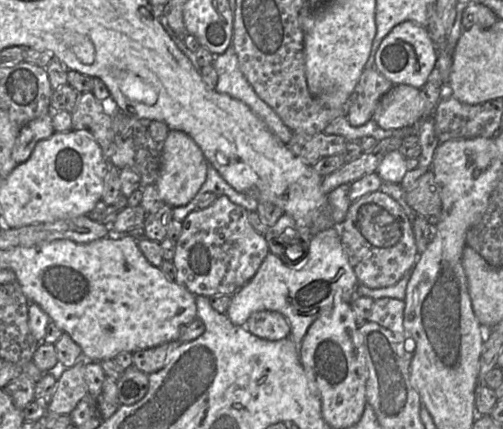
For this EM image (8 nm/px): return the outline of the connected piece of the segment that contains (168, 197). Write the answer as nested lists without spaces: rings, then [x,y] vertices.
[[[171,130],[161,145],[160,169],[155,187],[161,199],[172,208],[188,204],[207,178],[208,161],[196,142],[185,132]]]

